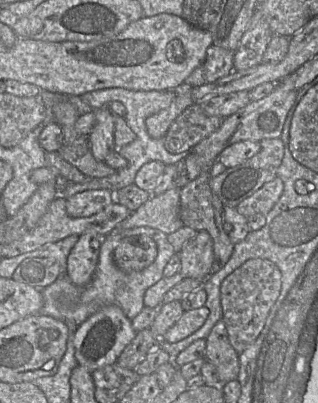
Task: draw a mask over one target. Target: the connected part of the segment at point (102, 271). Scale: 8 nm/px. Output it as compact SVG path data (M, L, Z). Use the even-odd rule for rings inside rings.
M115 229L102 238L98 264L93 278L88 285L79 286L83 288L81 291L81 301L78 306L61 307L60 305L61 288L63 288L65 284L72 284L68 276L64 274L50 286L41 289L43 296L43 307L38 314L63 320L73 328L78 327L91 315L108 305L119 306L125 315L131 320L138 315L145 307L144 296L147 289L157 283L164 276L164 268L176 251L168 241L168 234L155 229L155 234L152 236L158 245L158 255L155 261L140 271L129 273L123 272L114 263L114 250L122 239L124 230L126 229Z

